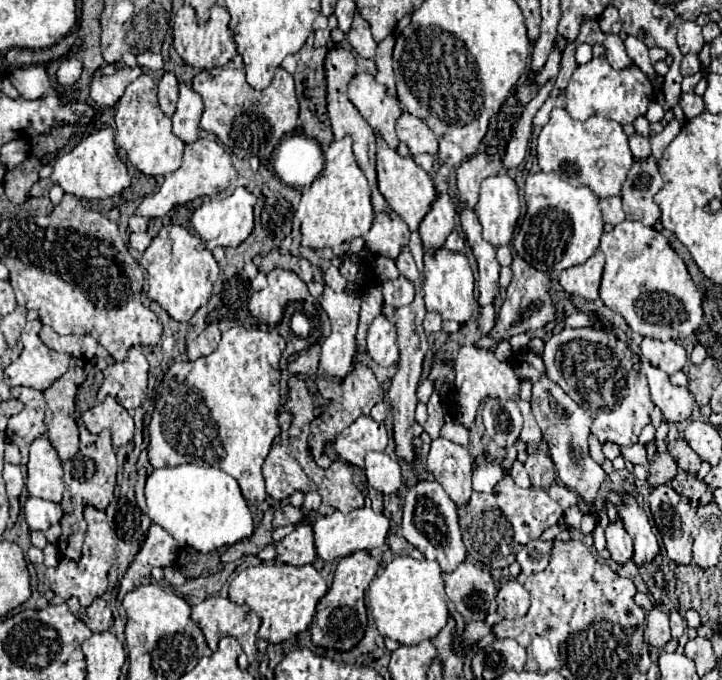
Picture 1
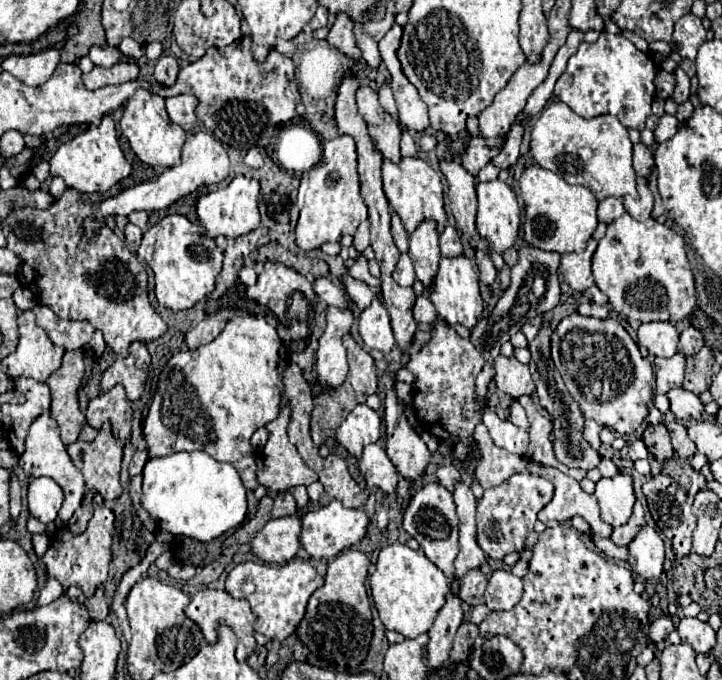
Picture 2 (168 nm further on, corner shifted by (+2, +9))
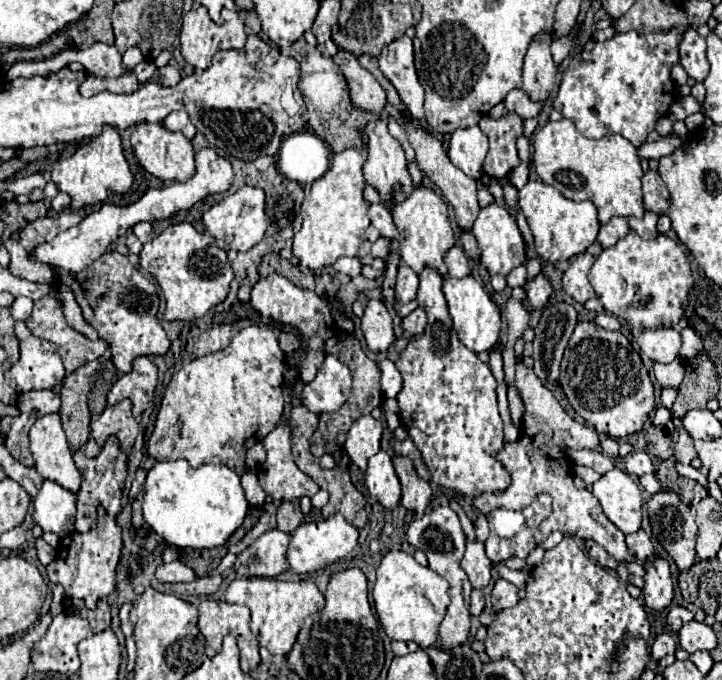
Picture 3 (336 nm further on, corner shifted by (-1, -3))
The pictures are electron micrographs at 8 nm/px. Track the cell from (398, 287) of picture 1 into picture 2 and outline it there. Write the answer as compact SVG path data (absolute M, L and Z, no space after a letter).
M402 254L398 264L396 264L396 270L394 270L394 280L400 284L400 286L412 286L416 276L414 276L414 266L412 266L412 260L408 254Z

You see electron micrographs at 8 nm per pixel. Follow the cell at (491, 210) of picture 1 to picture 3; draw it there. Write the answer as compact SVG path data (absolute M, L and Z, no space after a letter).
M493 202L493 204L485 206L485 208L481 208L479 218L473 224L473 234L475 234L479 250L481 250L481 264L489 270L491 276L495 276L495 274L507 276L511 272L511 268L525 262L523 236L521 236L519 228L517 228L515 218L511 216L511 212L505 206L499 206L499 204Z

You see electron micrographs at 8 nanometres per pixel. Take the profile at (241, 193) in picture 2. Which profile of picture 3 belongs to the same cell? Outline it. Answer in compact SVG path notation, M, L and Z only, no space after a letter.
M241 186L235 194L227 196L225 200L213 204L205 214L203 214L203 224L207 232L215 238L215 246L223 250L241 250L247 252L255 244L263 240L265 228L269 225L269 219L265 214L265 202L267 194L261 188L251 188L251 186Z

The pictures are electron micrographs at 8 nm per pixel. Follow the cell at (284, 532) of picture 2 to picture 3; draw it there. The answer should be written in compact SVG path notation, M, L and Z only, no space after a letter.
M281 530L265 532L237 556L233 570L239 576L271 576L271 578L287 572L289 540L291 540L289 532Z

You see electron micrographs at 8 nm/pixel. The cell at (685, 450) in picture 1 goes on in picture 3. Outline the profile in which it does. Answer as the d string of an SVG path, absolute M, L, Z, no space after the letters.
M685 428L675 430L673 448L675 448L675 460L681 464L691 464L691 460L697 458L697 452L693 448L693 438L685 432Z

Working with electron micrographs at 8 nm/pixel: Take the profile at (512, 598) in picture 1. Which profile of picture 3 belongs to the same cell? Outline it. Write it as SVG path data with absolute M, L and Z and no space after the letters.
M499 578L493 586L493 592L491 592L491 598L489 598L489 604L485 608L485 612L481 612L479 620L483 626L489 626L491 620L495 618L497 612L503 612L507 608L513 608L517 602L519 602L519 588L513 586L511 582Z

